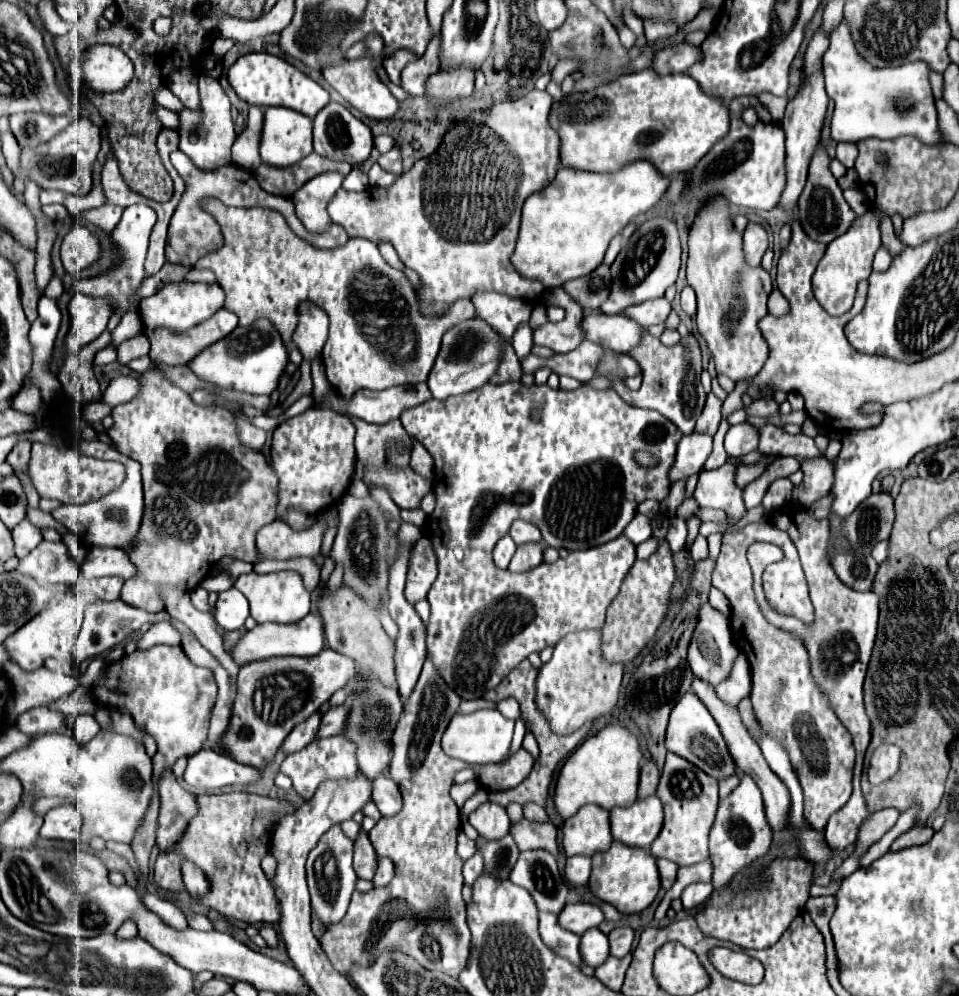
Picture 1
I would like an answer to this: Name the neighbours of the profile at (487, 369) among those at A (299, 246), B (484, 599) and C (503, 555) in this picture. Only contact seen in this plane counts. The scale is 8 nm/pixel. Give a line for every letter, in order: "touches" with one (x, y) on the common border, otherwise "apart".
A: touches (442, 339)
B: touches (461, 393)
C: apart

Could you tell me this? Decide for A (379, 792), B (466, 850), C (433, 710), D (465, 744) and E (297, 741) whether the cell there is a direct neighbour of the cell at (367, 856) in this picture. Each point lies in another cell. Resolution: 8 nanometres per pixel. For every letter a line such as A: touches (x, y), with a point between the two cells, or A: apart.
A: apart
B: apart
C: touches (372, 845)
D: apart
E: apart

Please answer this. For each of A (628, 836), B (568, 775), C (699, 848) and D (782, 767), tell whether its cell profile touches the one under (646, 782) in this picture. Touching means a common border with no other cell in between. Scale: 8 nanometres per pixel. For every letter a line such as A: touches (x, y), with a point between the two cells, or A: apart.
A: touches (647, 796)
B: touches (639, 778)
C: touches (658, 783)
D: apart

